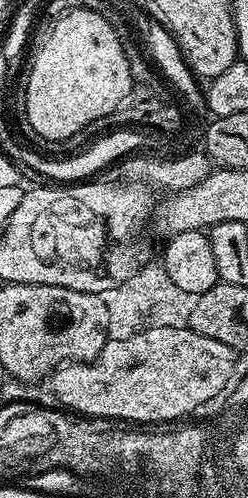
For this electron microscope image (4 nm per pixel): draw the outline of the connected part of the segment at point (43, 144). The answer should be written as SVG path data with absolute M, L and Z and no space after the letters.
M130 43L126 44L126 57L130 63L130 73L134 79L134 86L130 89L130 95L122 107L117 108L112 114L84 126L76 134L72 134L67 140L43 140L34 138L29 142L29 148L34 152L35 157L43 156L49 160L67 160L89 148L94 141L115 130L126 130L131 126L142 126L147 124L150 128L159 128L162 132L174 132L182 124L182 112L179 101L172 97L171 89L160 79L159 73L152 67L151 61L142 56Z

